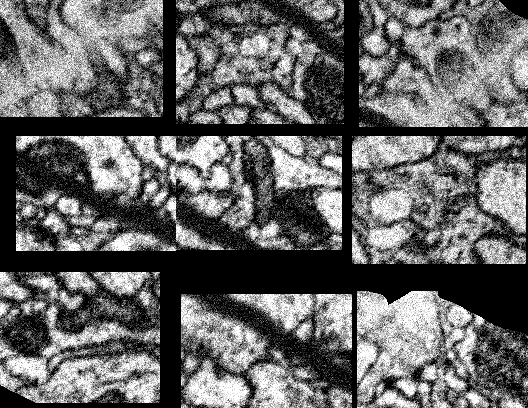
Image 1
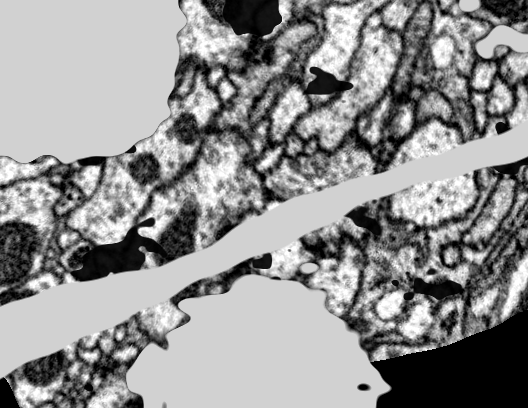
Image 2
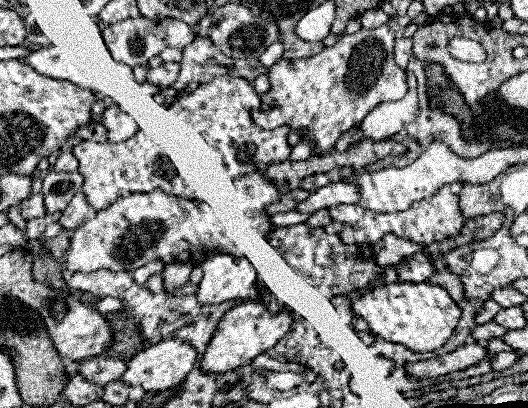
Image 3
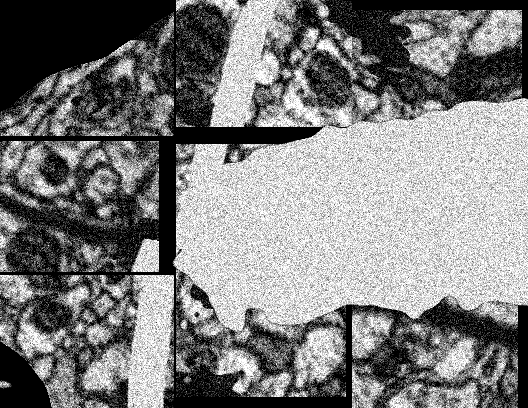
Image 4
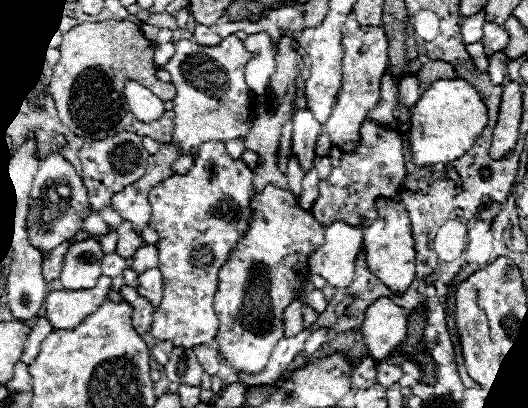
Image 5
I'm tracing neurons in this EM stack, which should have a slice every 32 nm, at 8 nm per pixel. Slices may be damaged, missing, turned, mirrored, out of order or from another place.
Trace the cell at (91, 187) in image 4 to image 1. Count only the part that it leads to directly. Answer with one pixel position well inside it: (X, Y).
(374, 72)

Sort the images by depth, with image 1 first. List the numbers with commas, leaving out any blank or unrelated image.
1, 5, 2, 3, 4

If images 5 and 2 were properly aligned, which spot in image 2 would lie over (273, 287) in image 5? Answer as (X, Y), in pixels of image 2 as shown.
(198, 232)

